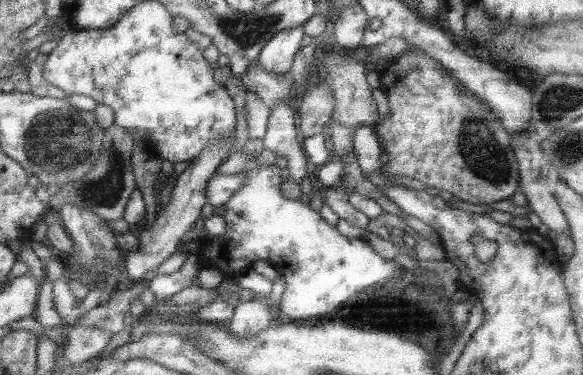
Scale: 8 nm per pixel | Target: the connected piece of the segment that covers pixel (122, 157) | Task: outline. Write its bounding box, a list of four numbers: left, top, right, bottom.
[49,124,136,221]

